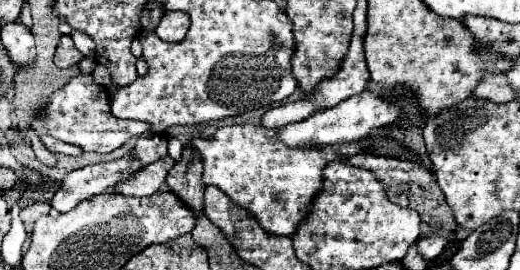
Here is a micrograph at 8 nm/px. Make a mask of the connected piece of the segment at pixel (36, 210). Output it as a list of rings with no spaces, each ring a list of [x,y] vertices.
[[[38,201],[31,206],[27,206],[21,209],[20,219],[22,220],[26,232],[27,239],[23,245],[22,254],[27,252],[31,246],[31,235],[34,228],[34,222],[42,215],[48,214],[50,210],[49,205],[46,205],[45,201]]]

